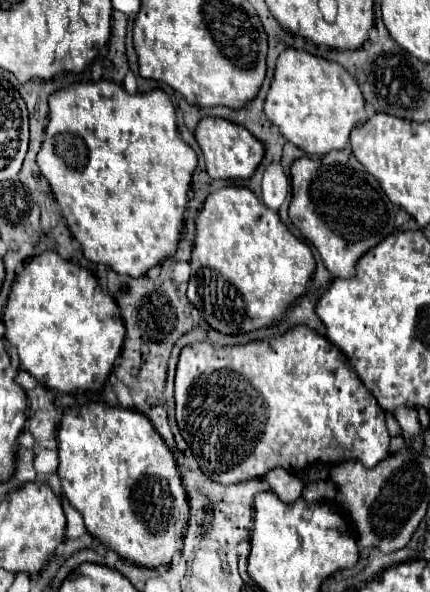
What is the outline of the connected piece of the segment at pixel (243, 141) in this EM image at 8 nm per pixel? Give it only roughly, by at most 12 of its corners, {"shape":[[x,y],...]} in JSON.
{"shape":[[202,118],[194,136],[212,178],[250,178],[264,156],[246,128]]}

